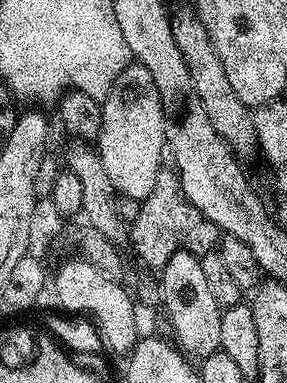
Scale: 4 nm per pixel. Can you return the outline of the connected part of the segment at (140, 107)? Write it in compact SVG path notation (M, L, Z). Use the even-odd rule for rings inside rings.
M130 62L123 79L115 81L101 105L103 130L95 139L95 148L100 153L103 167L114 190L120 195L136 200L146 200L155 190L157 171L163 166L161 151L166 151L165 115L159 102L159 90L143 65Z

